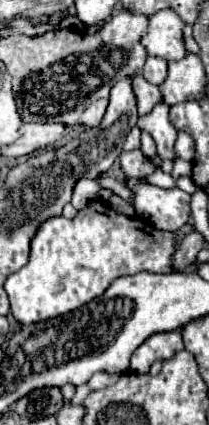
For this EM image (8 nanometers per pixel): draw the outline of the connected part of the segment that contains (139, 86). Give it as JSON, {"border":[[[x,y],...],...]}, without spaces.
{"border":[[[137,73],[137,75],[131,79],[131,89],[133,89],[135,99],[137,99],[139,115],[149,113],[149,111],[161,101],[161,93],[157,91],[157,85],[151,85],[149,81],[145,81],[141,73]]]}

